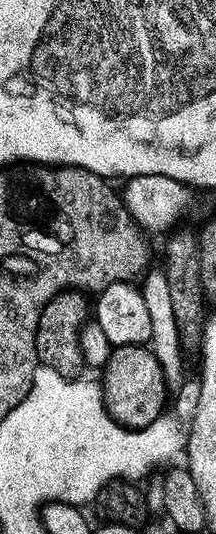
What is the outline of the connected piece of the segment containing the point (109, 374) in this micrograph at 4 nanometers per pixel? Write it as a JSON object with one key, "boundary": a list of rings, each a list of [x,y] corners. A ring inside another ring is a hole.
{"boundary":[[[148,345],[114,346],[100,374],[99,385],[107,412],[121,426],[126,426],[128,430],[141,430],[166,413],[167,385],[159,361]]]}

